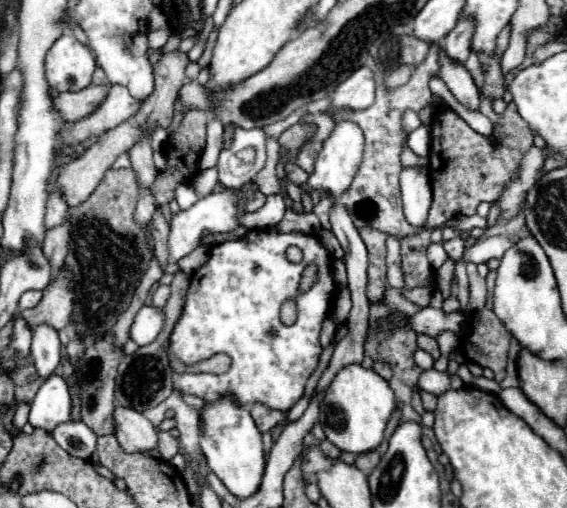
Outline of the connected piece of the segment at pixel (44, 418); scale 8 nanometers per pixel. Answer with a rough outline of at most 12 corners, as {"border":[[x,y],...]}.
{"border":[[52,374],[30,402],[30,424],[70,420],[66,382]]}

